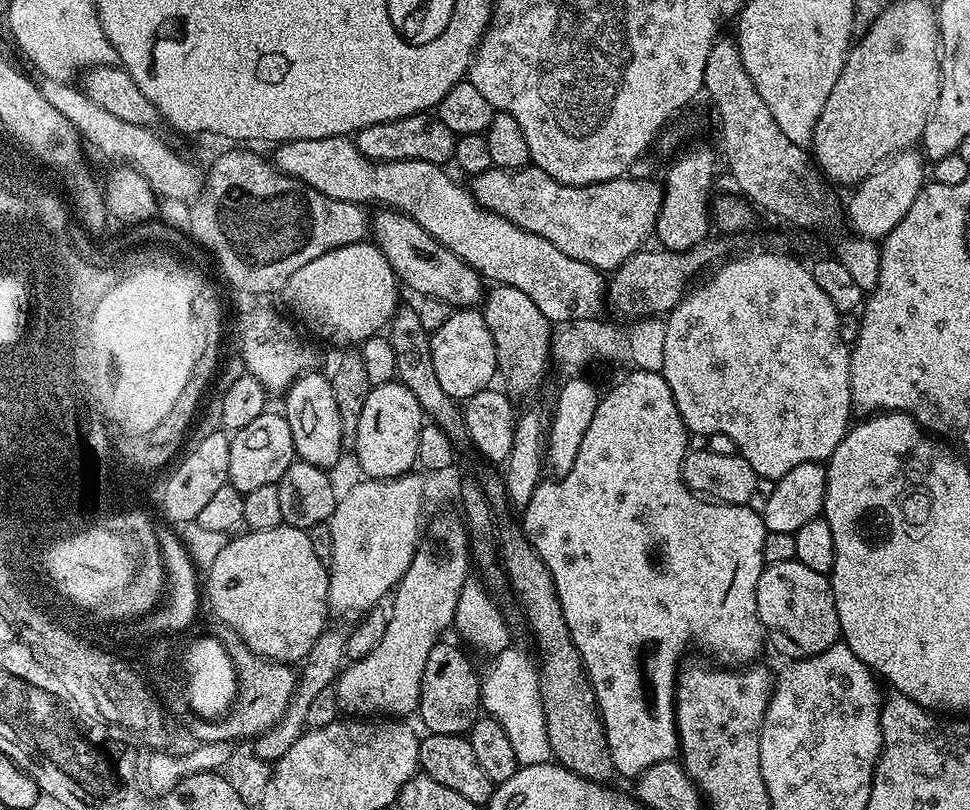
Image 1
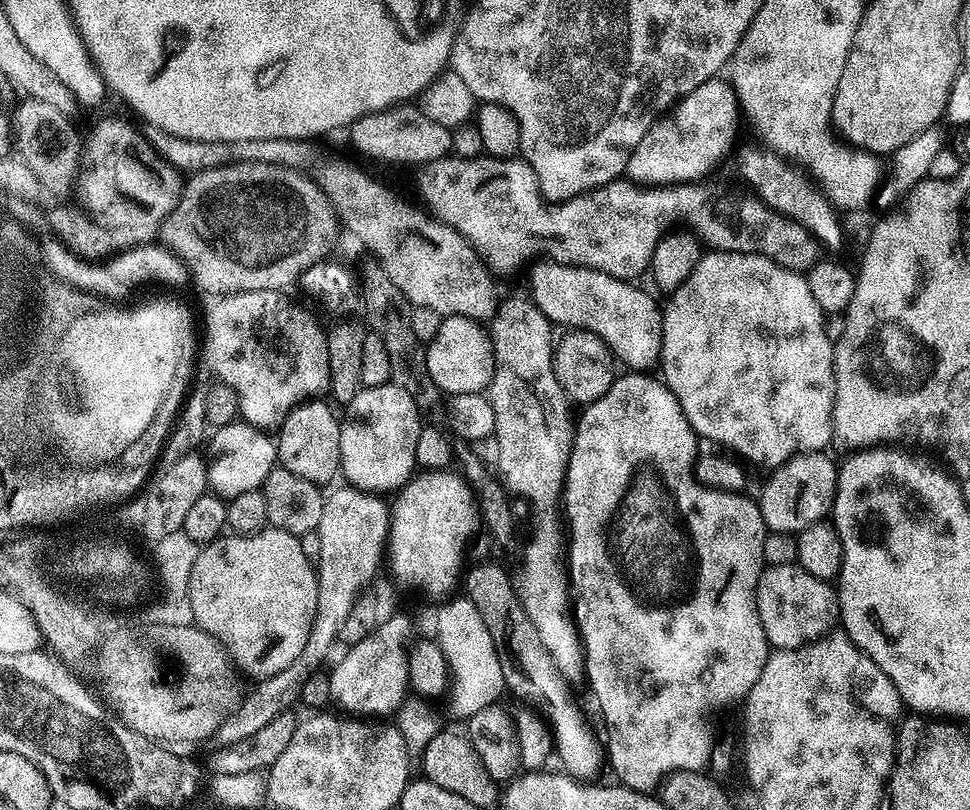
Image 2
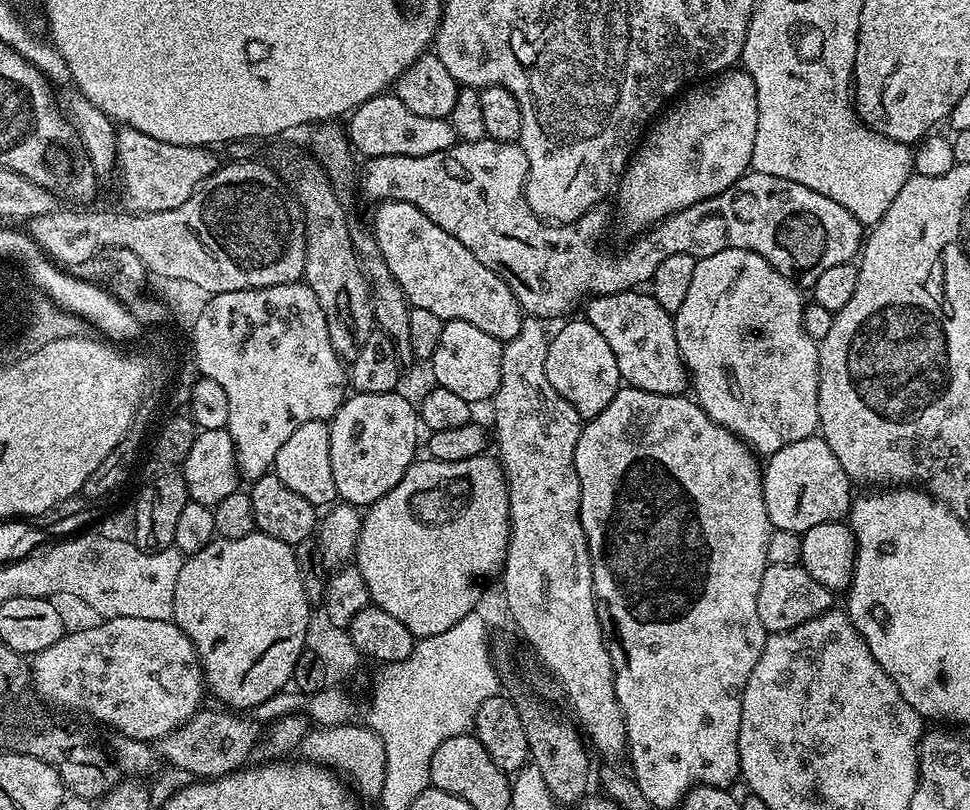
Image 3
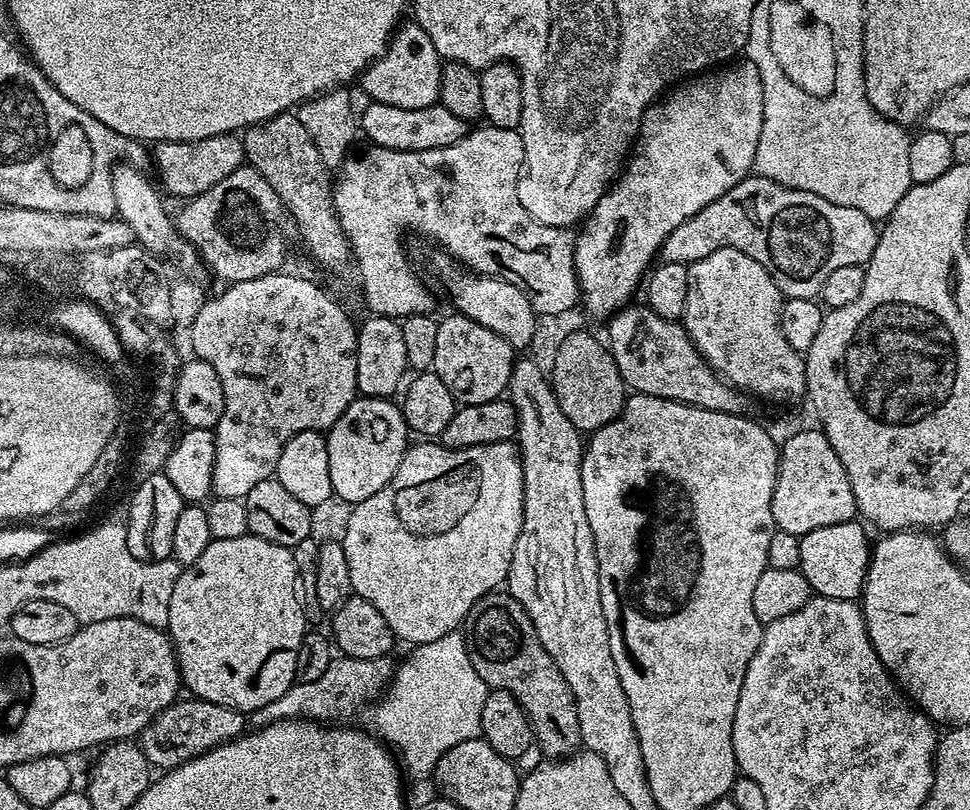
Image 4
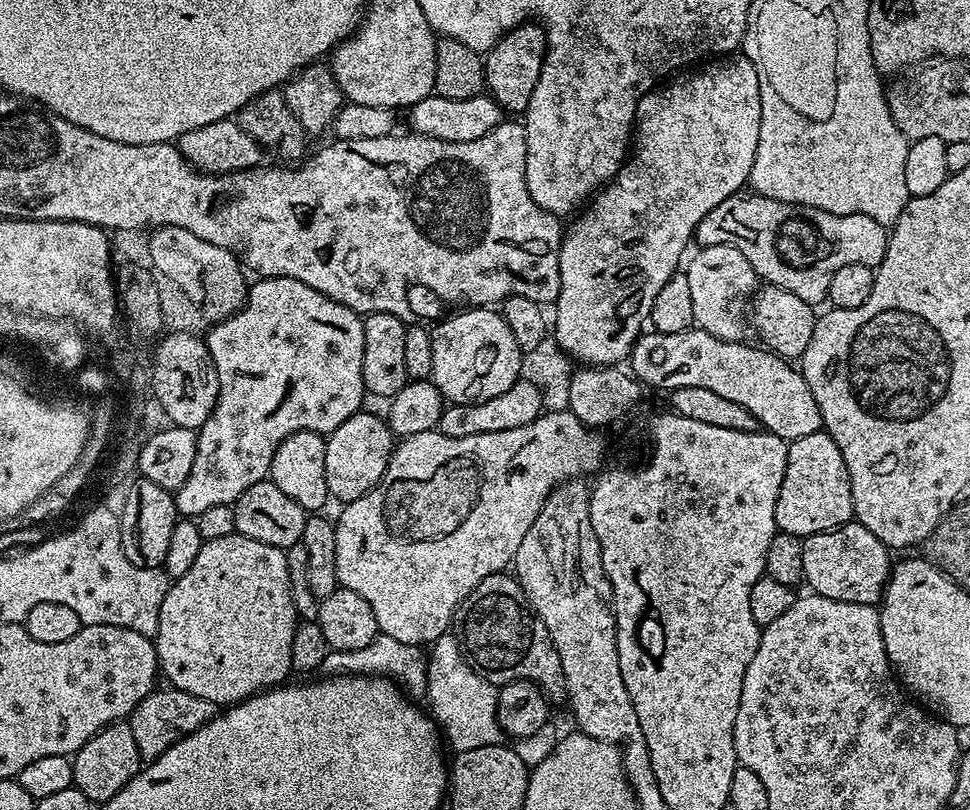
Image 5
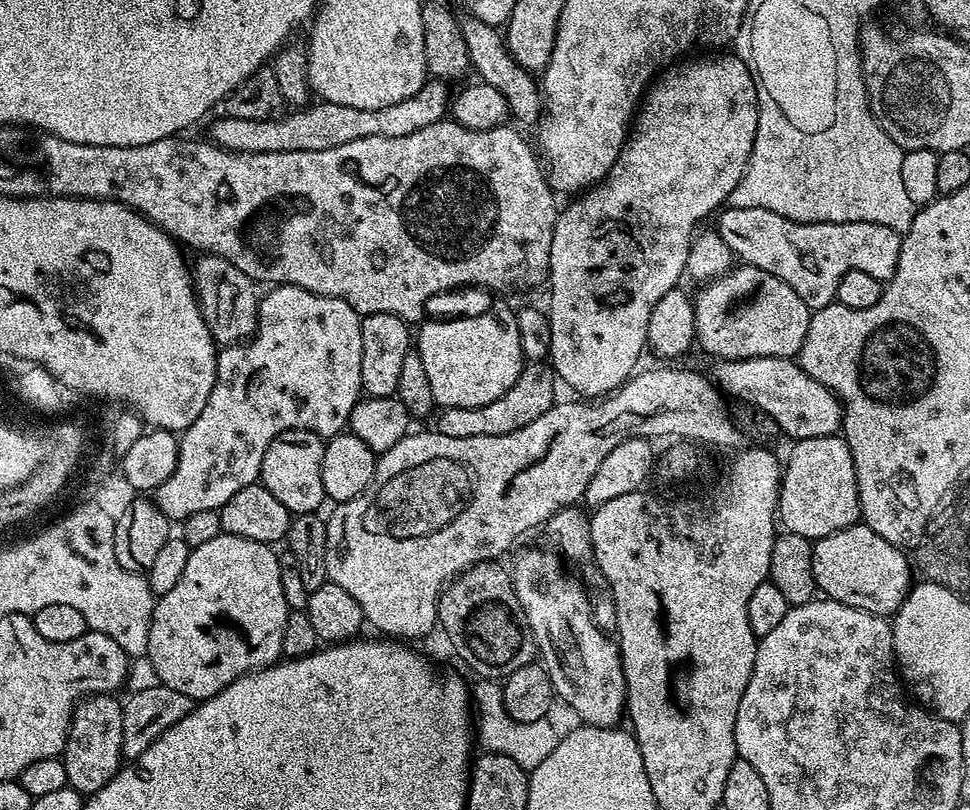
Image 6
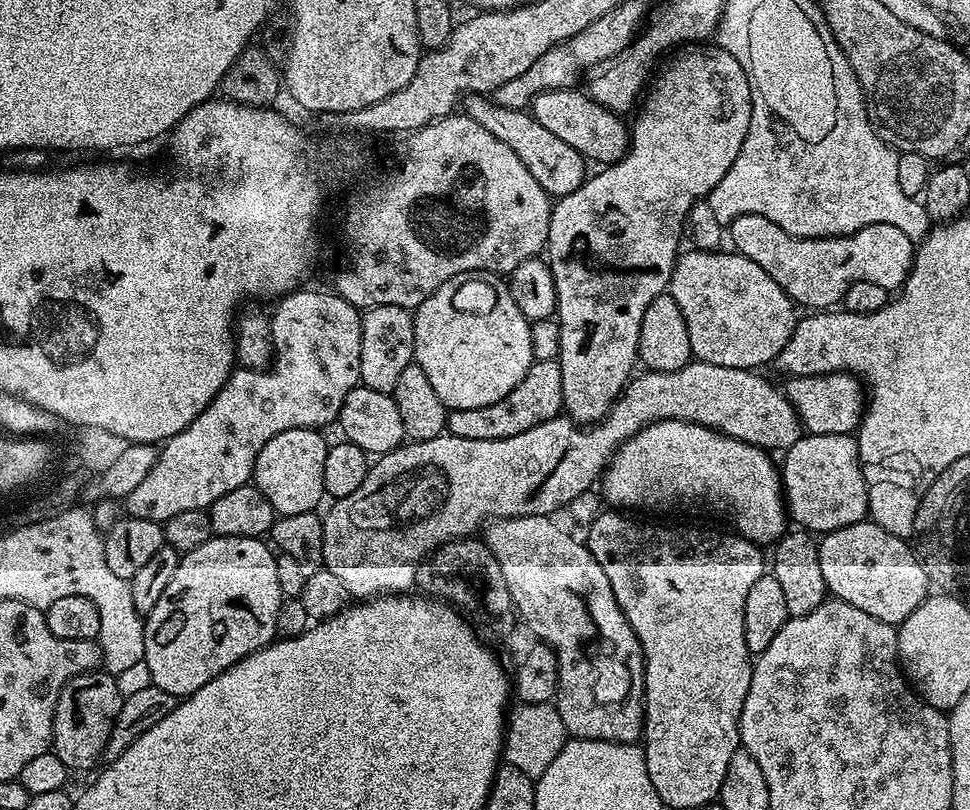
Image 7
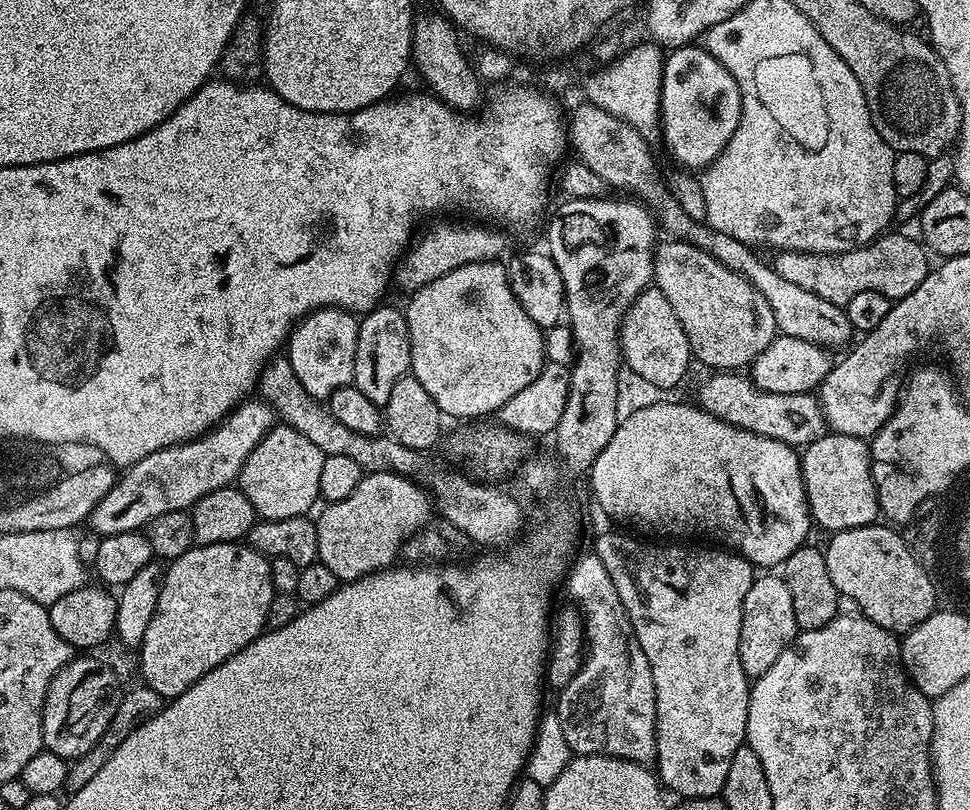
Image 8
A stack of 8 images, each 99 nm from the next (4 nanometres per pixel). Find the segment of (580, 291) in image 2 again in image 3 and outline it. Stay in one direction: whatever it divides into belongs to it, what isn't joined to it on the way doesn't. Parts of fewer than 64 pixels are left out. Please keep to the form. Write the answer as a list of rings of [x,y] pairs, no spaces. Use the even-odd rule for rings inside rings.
[[[644,290],[619,292],[609,296],[591,297],[587,304],[586,319],[594,325],[603,338],[606,338],[606,343],[614,352],[615,361],[618,362],[621,381],[627,387],[667,396],[679,396],[689,387],[690,377],[688,369],[682,362],[682,354],[678,350],[673,313],[662,310],[662,306],[658,306],[658,302],[651,294]]]

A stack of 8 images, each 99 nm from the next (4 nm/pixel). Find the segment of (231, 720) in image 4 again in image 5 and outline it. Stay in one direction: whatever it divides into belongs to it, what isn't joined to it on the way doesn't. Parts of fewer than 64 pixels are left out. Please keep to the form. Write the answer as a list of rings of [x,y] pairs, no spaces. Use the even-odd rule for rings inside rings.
[[[171,686],[157,687],[148,696],[138,702],[138,706],[129,716],[128,723],[131,733],[138,744],[141,761],[151,762],[157,760],[163,752],[170,750],[174,742],[194,734],[206,722],[216,717],[218,705],[206,698],[198,698],[194,694],[186,694],[182,690]]]

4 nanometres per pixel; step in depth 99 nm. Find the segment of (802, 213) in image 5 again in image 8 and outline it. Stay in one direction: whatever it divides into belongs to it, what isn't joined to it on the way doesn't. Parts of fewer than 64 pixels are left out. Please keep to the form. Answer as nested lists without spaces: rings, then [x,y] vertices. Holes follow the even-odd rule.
[[[891,232],[881,234],[859,248],[851,248],[849,252],[780,250],[775,253],[774,267],[786,282],[794,282],[794,286],[802,286],[802,290],[810,290],[818,294],[818,298],[826,298],[826,302],[834,302],[834,306],[839,308],[847,306],[850,298],[854,298],[854,294],[862,294],[862,290],[886,294],[888,300],[895,302],[914,291],[928,277],[930,256],[919,239],[911,240],[908,236]]]

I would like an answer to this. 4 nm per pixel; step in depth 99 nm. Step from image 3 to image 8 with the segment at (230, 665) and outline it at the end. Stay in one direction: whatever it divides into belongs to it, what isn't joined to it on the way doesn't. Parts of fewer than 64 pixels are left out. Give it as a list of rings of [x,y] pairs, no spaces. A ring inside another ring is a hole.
[[[247,543],[193,546],[186,554],[182,554],[177,560],[171,561],[164,573],[164,585],[158,594],[158,606],[154,610],[154,618],[150,618],[150,627],[146,629],[146,638],[141,642],[138,649],[138,672],[139,675],[144,675],[143,683],[165,698],[180,696],[186,690],[190,690],[190,686],[194,686],[206,674],[210,674],[210,670],[214,670],[219,664],[226,662],[231,656],[238,654],[246,646],[250,646],[250,642],[254,642],[260,637],[261,632],[265,631],[268,623],[268,611],[270,610],[273,595],[274,589],[270,582],[269,557],[248,547]]]

